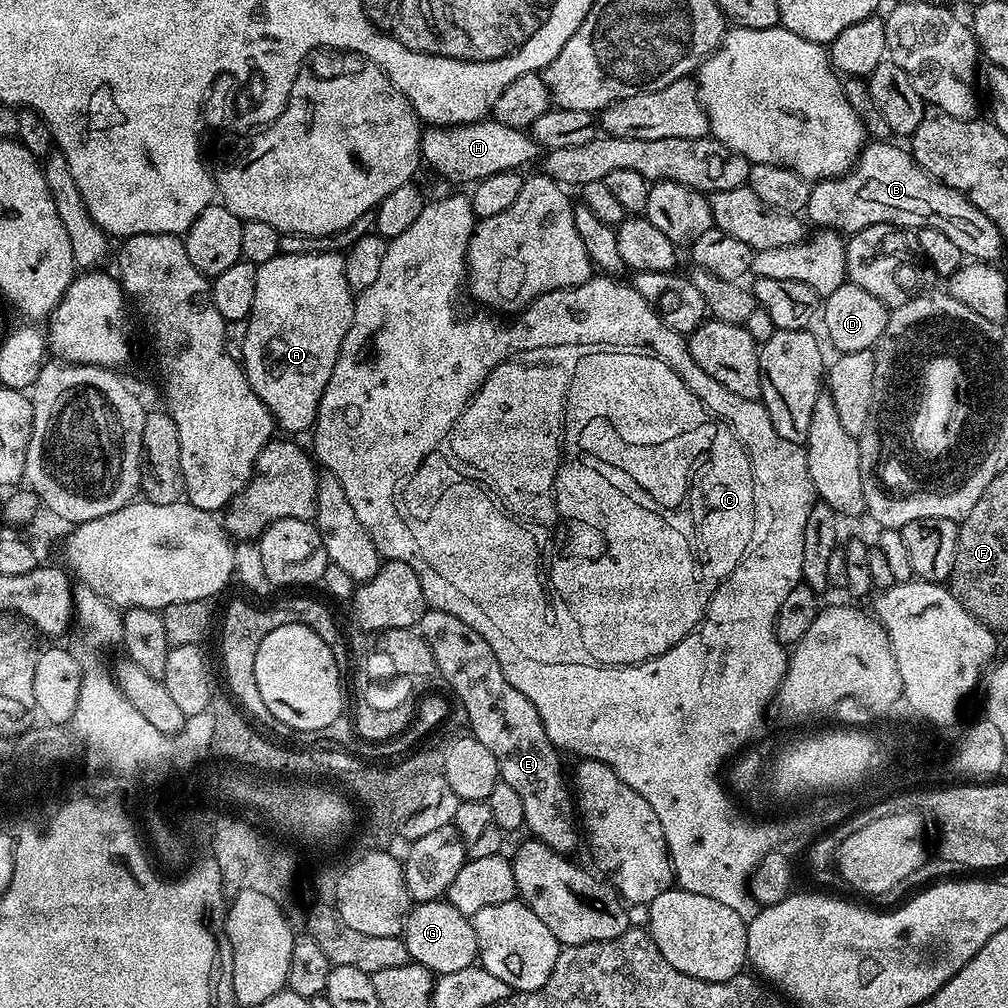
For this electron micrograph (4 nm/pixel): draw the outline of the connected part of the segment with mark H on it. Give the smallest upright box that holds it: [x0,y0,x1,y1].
[420,118,542,186]

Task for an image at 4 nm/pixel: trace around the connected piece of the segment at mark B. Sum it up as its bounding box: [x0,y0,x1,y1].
[806,142,1006,262]

